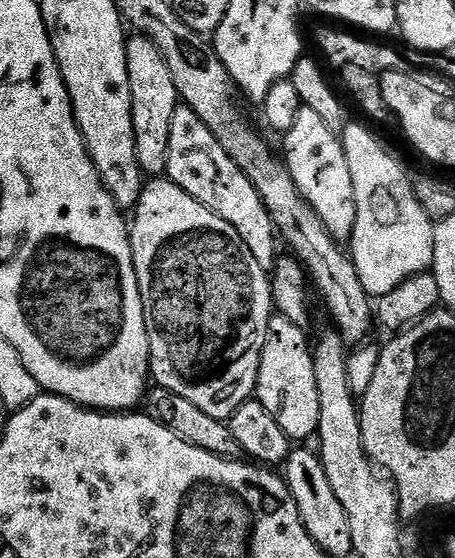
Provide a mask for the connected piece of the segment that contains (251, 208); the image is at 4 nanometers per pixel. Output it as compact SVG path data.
M183 104L174 108L174 116L170 120L170 148L166 152L164 174L167 181L182 188L182 192L194 196L198 204L222 216L222 220L226 220L226 224L230 224L230 228L234 228L234 232L242 236L246 248L250 248L254 260L258 260L264 270L275 270L278 261L278 231L274 220L270 220L270 212L266 212L266 204L258 188L254 186L250 176L246 176L246 172L242 172L242 168L238 168L234 160L230 160L226 148L218 144L210 128L206 128L206 124L198 120L195 112Z

